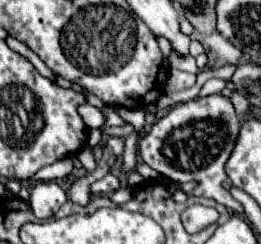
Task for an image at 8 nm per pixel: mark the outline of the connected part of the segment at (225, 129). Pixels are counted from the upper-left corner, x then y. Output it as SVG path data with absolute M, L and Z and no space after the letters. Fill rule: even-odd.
M210 94L170 108L170 112L164 118L160 118L150 128L150 132L138 142L138 154L148 166L152 166L164 178L178 182L198 180L194 196L214 198L228 210L244 214L242 206L232 198L232 194L222 188L222 182L226 180L224 164L228 162L236 146L238 132L240 132L240 120L236 116L230 96Z

